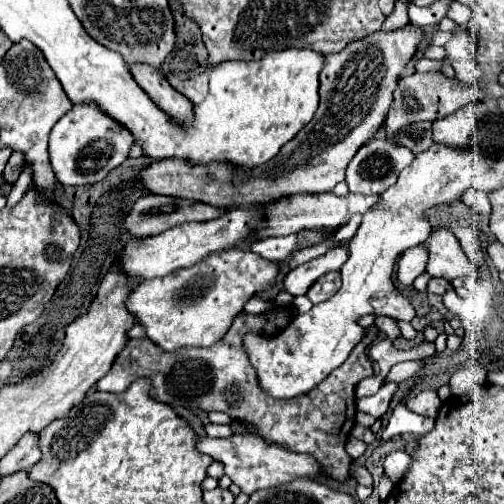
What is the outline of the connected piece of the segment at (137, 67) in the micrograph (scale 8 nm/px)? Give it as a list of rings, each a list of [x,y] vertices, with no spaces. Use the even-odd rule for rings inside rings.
[[[128,63],[128,69],[136,83],[150,95],[150,99],[164,109],[174,121],[182,125],[190,125],[192,121],[192,103],[178,93],[160,69],[152,69],[152,65],[144,63]]]

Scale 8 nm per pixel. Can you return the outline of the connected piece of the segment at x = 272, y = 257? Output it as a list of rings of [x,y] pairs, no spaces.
[[[288,235],[288,237],[268,237],[268,239],[260,239],[256,243],[250,245],[250,251],[258,253],[260,257],[268,259],[268,261],[276,261],[282,263],[294,249],[296,245],[296,235]]]

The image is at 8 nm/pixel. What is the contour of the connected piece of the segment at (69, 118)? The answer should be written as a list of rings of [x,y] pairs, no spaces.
[[[74,105],[52,129],[50,133],[50,165],[62,185],[94,185],[102,181],[114,167],[126,161],[132,147],[132,135],[116,123],[112,117],[106,117],[100,109],[92,105]]]

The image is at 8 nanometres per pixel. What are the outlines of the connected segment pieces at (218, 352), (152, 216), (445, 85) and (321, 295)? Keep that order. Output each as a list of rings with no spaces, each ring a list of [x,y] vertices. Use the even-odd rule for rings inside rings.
[[[276,305],[262,315],[240,313],[224,339],[214,343],[212,347],[182,347],[178,351],[166,353],[158,349],[148,339],[128,339],[112,365],[112,369],[98,381],[100,391],[120,393],[128,389],[128,385],[140,377],[148,377],[152,387],[156,389],[156,401],[166,401],[166,405],[182,407],[198,407],[204,411],[222,411],[240,423],[250,423],[256,429],[256,435],[262,439],[286,447],[296,453],[312,455],[320,467],[324,477],[332,477],[334,481],[344,483],[350,471],[350,455],[344,451],[344,445],[350,437],[356,417],[356,385],[374,375],[372,361],[366,355],[366,347],[370,347],[378,335],[378,327],[366,327],[368,333],[364,341],[356,345],[356,349],[348,355],[348,361],[330,373],[312,393],[304,393],[304,397],[294,397],[292,401],[272,401],[260,383],[256,381],[256,369],[248,361],[248,353],[244,353],[242,335],[260,333],[264,337],[272,337],[286,329],[296,317],[294,305]]]
[[[146,195],[132,203],[128,215],[124,217],[124,227],[132,237],[152,237],[162,231],[186,223],[186,221],[208,221],[224,215],[226,209],[218,209],[204,203],[194,203],[176,197]]]
[[[416,71],[412,75],[406,75],[398,81],[398,89],[394,91],[394,103],[392,103],[392,107],[388,111],[388,119],[386,119],[386,133],[388,133],[386,139],[396,145],[396,141],[392,141],[392,135],[406,123],[442,119],[442,117],[454,113],[456,109],[460,109],[462,105],[474,103],[482,97],[484,97],[484,89],[478,83],[466,85],[460,79],[450,79],[440,71],[436,71],[436,73],[418,73]]]
[[[332,271],[332,273],[324,273],[324,277],[318,277],[312,289],[306,293],[306,297],[312,303],[322,303],[332,295],[336,295],[338,289],[340,289],[340,271]]]

